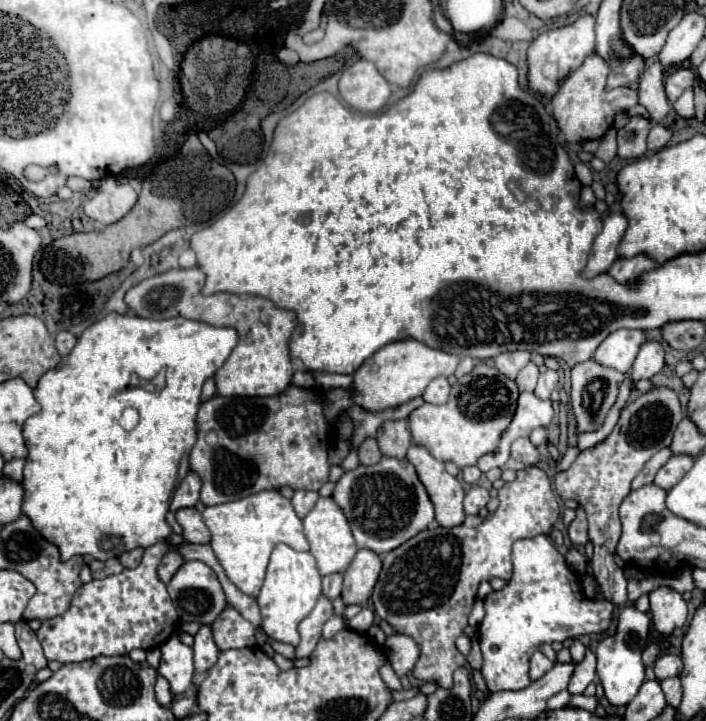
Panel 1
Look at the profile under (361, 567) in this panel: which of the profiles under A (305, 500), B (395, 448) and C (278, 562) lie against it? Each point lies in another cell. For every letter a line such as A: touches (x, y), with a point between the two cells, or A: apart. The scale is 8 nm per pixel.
A: apart
B: apart
C: apart

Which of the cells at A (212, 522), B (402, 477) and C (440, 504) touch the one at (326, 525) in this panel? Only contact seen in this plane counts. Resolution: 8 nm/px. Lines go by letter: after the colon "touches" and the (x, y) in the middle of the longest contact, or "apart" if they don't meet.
A: touches (305, 535)
B: touches (347, 520)
C: apart

